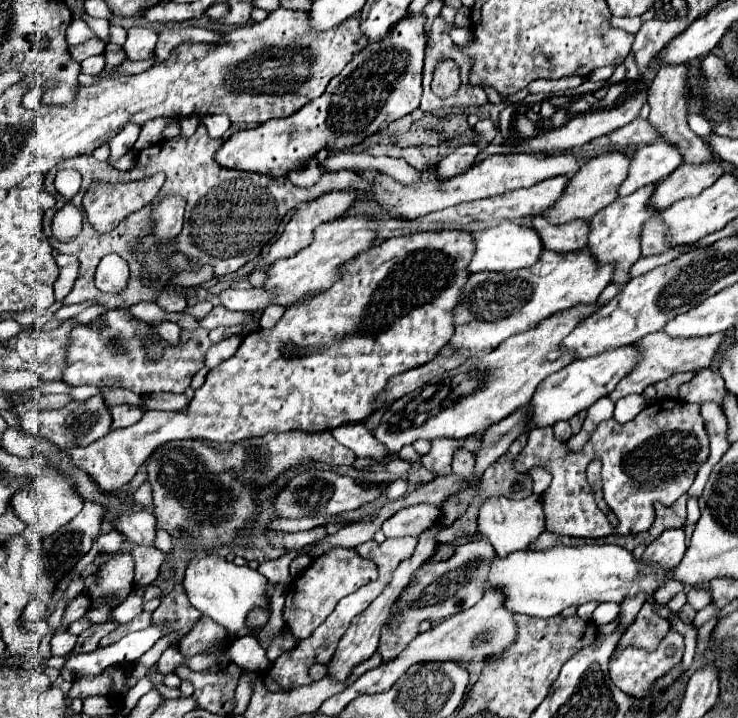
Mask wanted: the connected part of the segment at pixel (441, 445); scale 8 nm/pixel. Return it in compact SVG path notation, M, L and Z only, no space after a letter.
M439 439L433 441L431 453L423 455L423 467L433 473L435 477L443 477L451 473L451 459L453 459L453 451L457 447L457 441L449 441L449 439Z

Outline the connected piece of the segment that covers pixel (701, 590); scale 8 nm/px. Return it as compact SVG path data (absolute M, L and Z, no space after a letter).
M693 587L693 589L689 589L689 593L687 593L687 603L689 603L695 611L699 611L699 609L703 609L703 607L707 607L707 605L711 603L711 591L705 589L705 587Z

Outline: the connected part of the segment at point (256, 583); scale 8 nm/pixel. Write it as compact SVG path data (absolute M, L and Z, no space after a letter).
M195 553L195 557L197 559L189 563L183 577L183 587L189 597L189 603L205 617L211 617L215 623L223 625L233 637L257 635L259 629L247 625L247 617L253 609L269 607L267 579L251 567L237 567L235 563L225 561L217 553Z

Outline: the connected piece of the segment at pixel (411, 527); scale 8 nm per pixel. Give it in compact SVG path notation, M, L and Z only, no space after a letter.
M411 505L395 513L383 523L383 533L387 537L419 537L423 531L437 527L443 519L443 509L439 505Z

